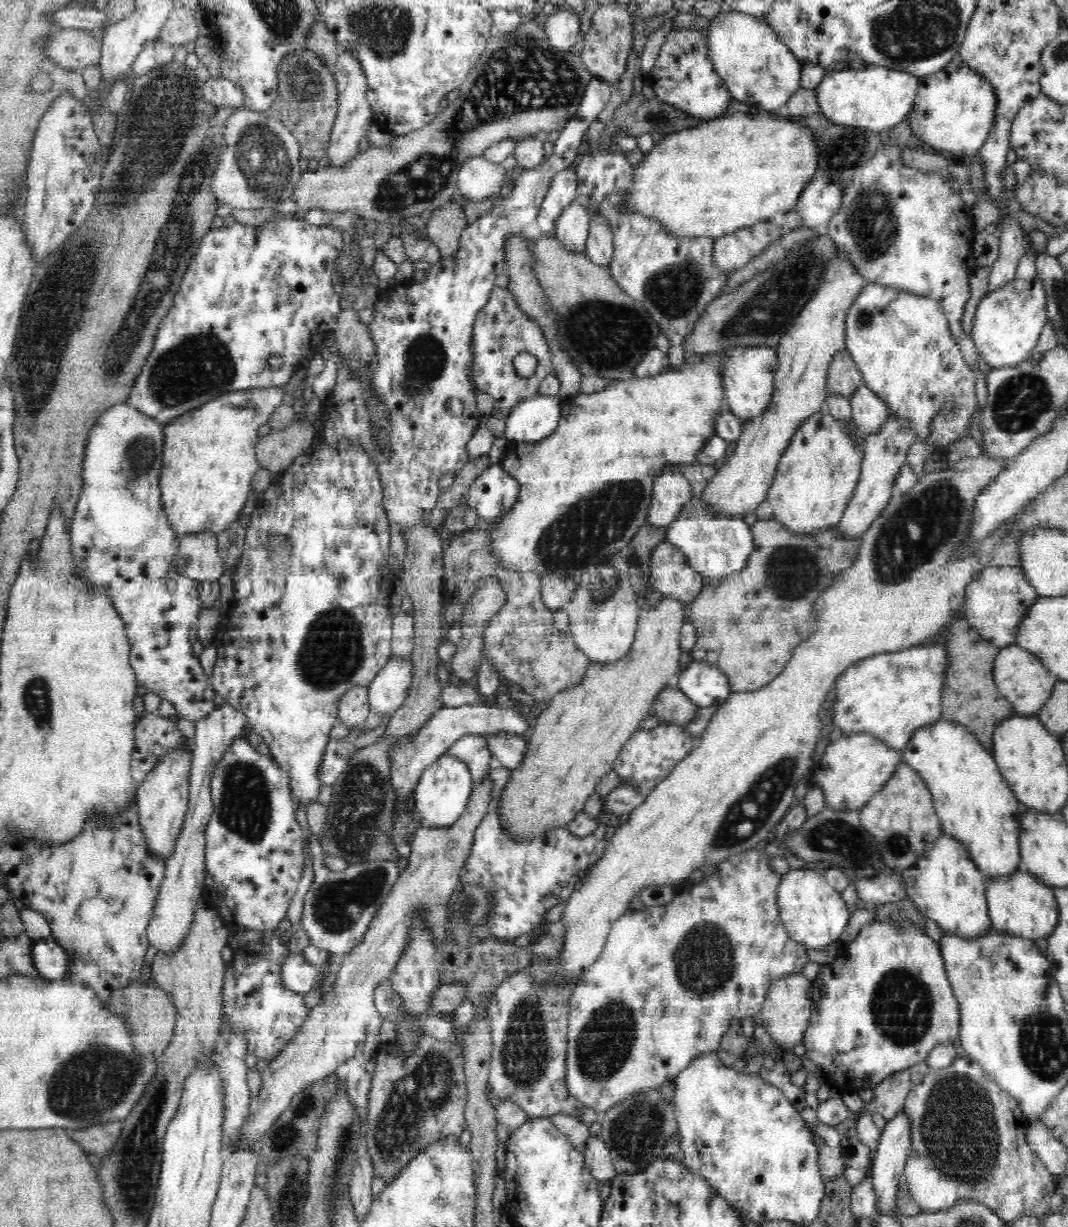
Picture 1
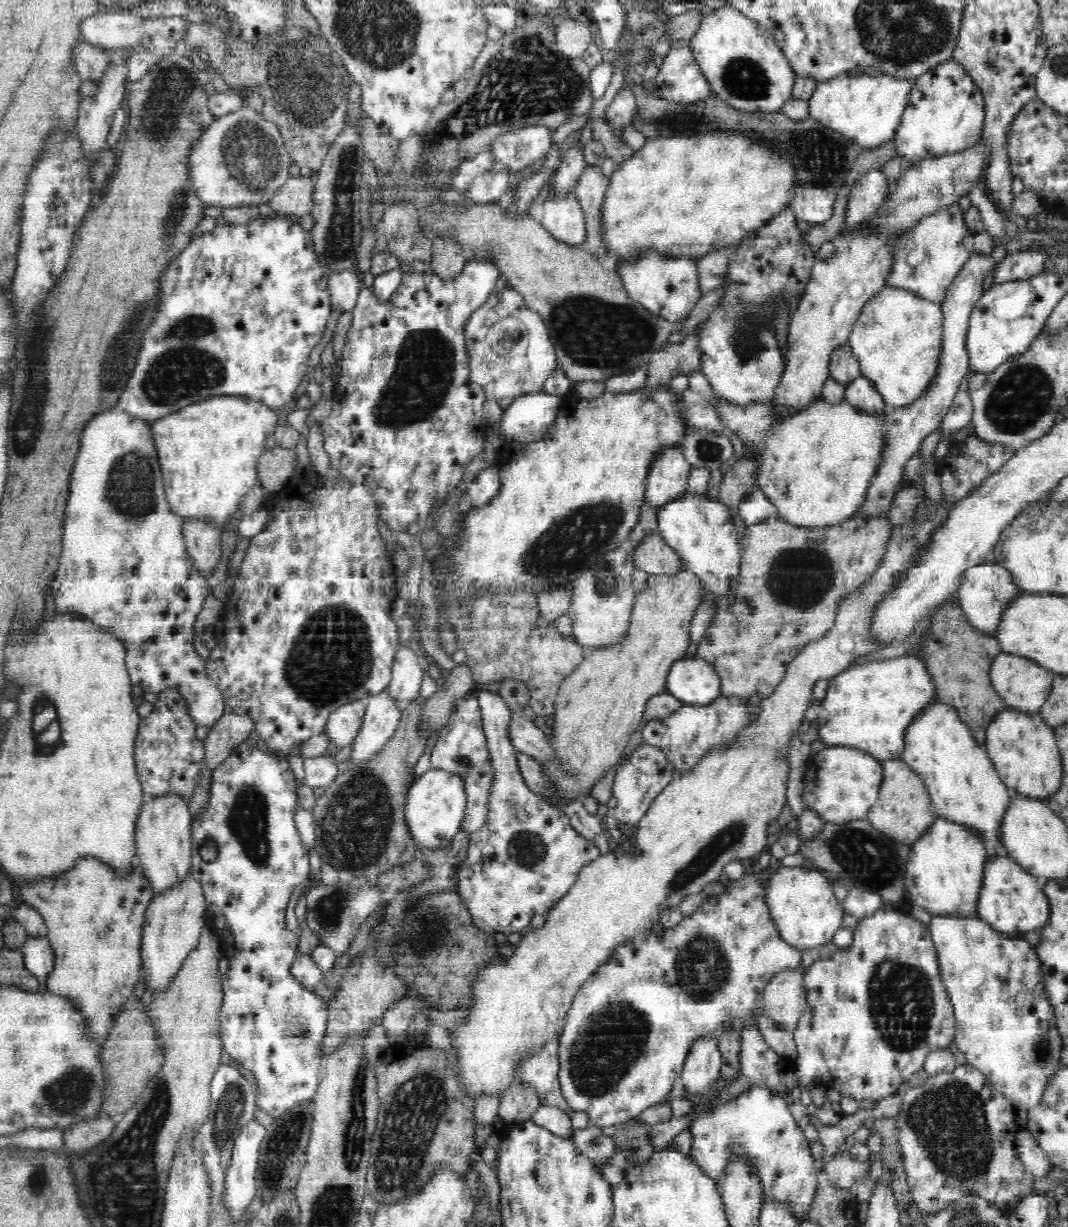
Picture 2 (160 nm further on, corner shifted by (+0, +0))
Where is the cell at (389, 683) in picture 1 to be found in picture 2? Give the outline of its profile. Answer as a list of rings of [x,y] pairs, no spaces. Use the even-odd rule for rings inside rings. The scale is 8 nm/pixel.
[[[388,687],[378,693],[372,693],[366,700],[364,722],[351,744],[352,753],[349,757],[355,765],[374,757],[375,753],[390,740],[391,734],[398,728],[403,711],[398,700],[390,695]]]

